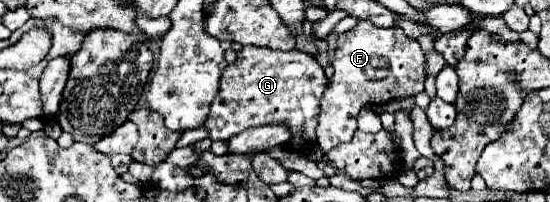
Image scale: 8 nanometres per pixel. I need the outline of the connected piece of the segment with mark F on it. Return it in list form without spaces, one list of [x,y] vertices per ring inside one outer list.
[[[360,21],[348,33],[338,35],[334,53],[334,75],[320,99],[318,115],[318,147],[328,153],[338,143],[352,139],[356,131],[356,115],[366,105],[384,105],[390,99],[412,97],[424,91],[426,55],[416,39],[404,35],[400,27],[382,29],[370,21]]]

